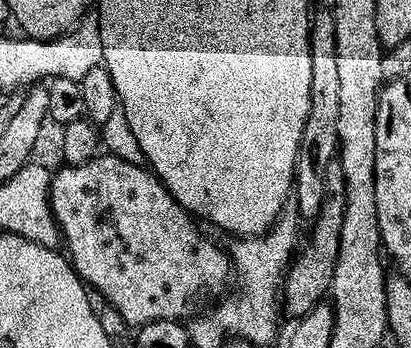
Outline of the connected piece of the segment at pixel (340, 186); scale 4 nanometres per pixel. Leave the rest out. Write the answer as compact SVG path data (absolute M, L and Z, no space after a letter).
M338 160L327 167L327 192L323 196L323 208L315 219L313 239L309 247L302 249L290 265L283 287L283 310L293 320L306 318L316 306L322 305L321 298L330 293L339 260L339 240L343 236L343 216L347 212L347 180L343 180L343 164Z

